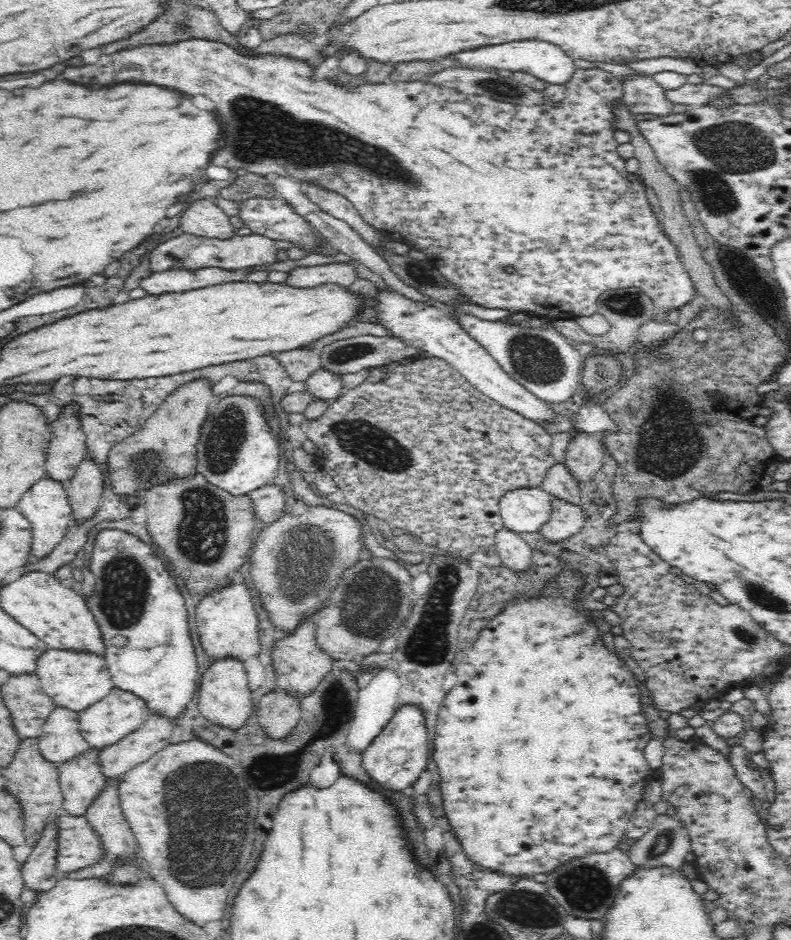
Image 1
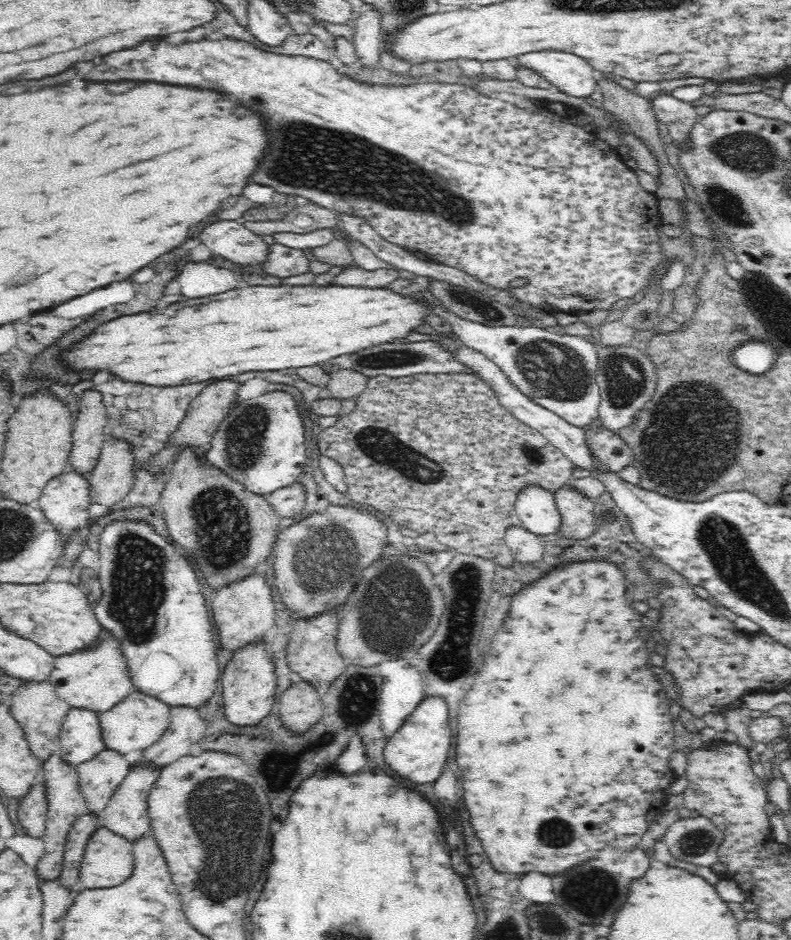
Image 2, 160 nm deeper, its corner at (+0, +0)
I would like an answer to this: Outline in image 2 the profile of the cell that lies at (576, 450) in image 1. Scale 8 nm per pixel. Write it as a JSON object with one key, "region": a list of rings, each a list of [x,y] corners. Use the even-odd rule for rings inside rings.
{"region":[[[590,426],[584,429],[583,441],[588,447],[594,469],[600,473],[617,473],[633,461],[631,449],[614,431]]]}

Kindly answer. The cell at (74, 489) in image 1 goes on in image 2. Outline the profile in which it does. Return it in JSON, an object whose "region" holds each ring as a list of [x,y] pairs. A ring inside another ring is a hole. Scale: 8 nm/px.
{"region":[[[107,438],[96,464],[82,474],[88,480],[90,504],[112,507],[120,502],[132,490],[133,472],[138,468],[136,462],[125,441]]]}

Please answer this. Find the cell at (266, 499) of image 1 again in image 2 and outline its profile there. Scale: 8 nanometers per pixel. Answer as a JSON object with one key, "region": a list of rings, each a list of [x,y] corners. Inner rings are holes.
{"region":[[[300,482],[286,488],[278,488],[263,498],[280,518],[299,516],[306,506],[306,491]]]}

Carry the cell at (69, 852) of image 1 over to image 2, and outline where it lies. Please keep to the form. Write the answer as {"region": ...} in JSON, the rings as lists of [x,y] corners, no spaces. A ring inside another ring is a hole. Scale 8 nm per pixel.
{"region":[[[102,825],[95,827],[84,843],[78,886],[107,887],[122,882],[131,873],[131,844]]]}

